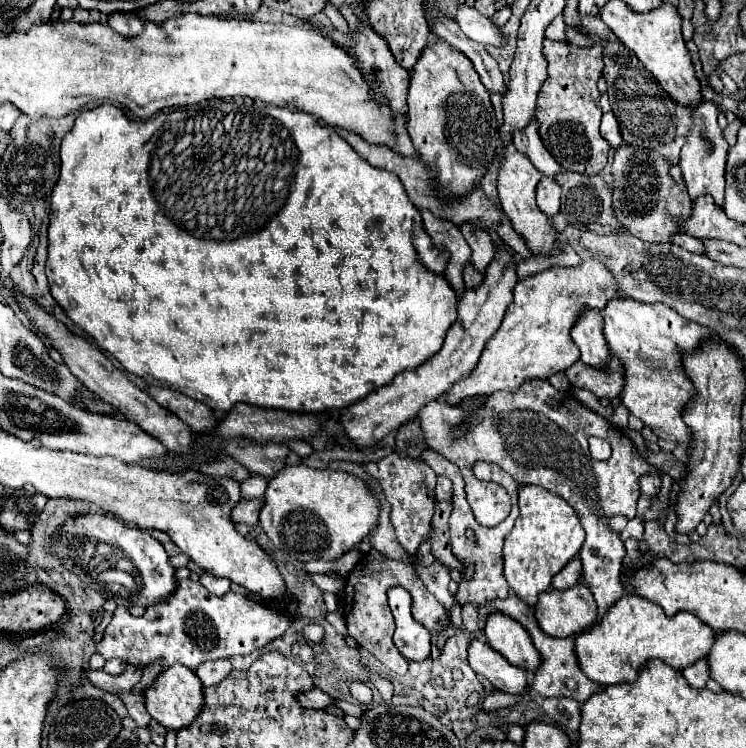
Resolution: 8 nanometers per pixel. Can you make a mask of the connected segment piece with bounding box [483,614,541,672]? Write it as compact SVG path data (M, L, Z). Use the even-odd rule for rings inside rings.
M489 614L483 628L485 640L503 654L511 664L535 672L541 664L541 656L535 650L531 636L519 622L507 618L507 614Z

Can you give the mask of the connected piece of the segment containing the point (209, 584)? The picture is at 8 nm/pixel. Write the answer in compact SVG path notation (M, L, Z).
M209 572L201 574L201 576L199 576L199 582L201 582L211 594L215 594L215 596L227 594L227 592L229 592L229 584L231 584L227 578L217 578L217 576L209 574Z

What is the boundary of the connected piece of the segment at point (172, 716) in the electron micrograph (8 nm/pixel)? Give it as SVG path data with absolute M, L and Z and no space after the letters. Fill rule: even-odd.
M175 664L169 666L167 670L163 670L155 682L145 690L145 706L147 712L167 730L181 730L187 728L197 714L203 708L203 684L199 682L199 678L195 676L193 670L185 668L183 664Z

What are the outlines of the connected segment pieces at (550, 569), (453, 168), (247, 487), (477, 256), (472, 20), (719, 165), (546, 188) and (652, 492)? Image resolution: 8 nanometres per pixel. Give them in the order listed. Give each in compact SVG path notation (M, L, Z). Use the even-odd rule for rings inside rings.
M523 486L519 490L519 518L515 528L505 538L503 558L505 558L505 580L511 590L527 602L527 606L537 604L537 596L551 586L553 576L579 554L585 542L585 530L579 524L575 510L559 496L549 494L541 486Z
M443 40L427 44L411 72L407 106L409 136L419 160L435 170L437 188L449 198L477 188L477 180L487 172L487 162L493 160L501 138L489 92L469 58Z
M251 476L251 478L243 480L239 488L241 488L243 498L261 498L265 494L265 486L267 486L267 478Z
M463 224L461 226L461 234L467 240L469 248L471 248L471 264L475 270L485 272L485 268L489 266L493 254L495 254L495 246L493 240L489 236L489 232L483 232L481 228L475 228L471 224Z
M467 4L459 6L457 22L461 24L461 30L471 40L477 40L477 42L481 42L485 46L497 46L497 48L501 48L505 44L501 30L491 22L491 18L477 12L475 8L469 8Z
M701 102L693 110L693 130L687 136L687 144L683 146L679 168L683 172L687 192L693 200L707 194L707 196L713 198L713 202L719 208L723 208L723 196L725 196L726 186L725 168L729 144L725 142L725 138L721 134L721 128L717 124L717 114L719 114L719 106L715 102ZM709 144L711 144L711 150L709 150Z
M541 178L537 184L537 206L545 216L555 216L561 204L561 188L553 178Z
M645 474L645 476L641 476L639 484L641 484L641 494L655 498L661 488L661 478L657 474Z

